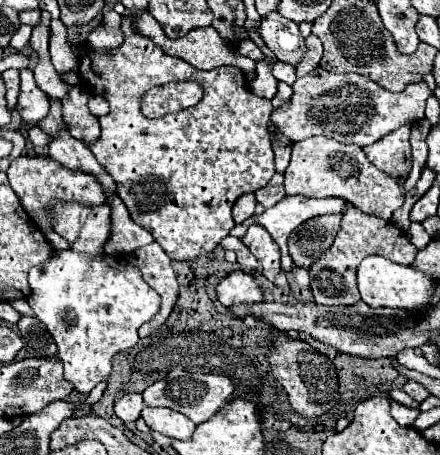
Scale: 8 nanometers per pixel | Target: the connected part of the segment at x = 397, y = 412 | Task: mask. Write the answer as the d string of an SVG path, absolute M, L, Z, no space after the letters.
M394 400L390 402L390 412L393 418L397 420L397 424L401 424L401 426L411 426L413 420L417 418L417 410L401 406L401 404Z

